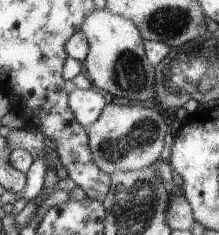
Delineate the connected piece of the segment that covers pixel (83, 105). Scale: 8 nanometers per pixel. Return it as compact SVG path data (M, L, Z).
M77 87L68 94L68 103L75 120L84 128L89 128L99 118L106 105L101 92L97 93L91 88L83 90Z

